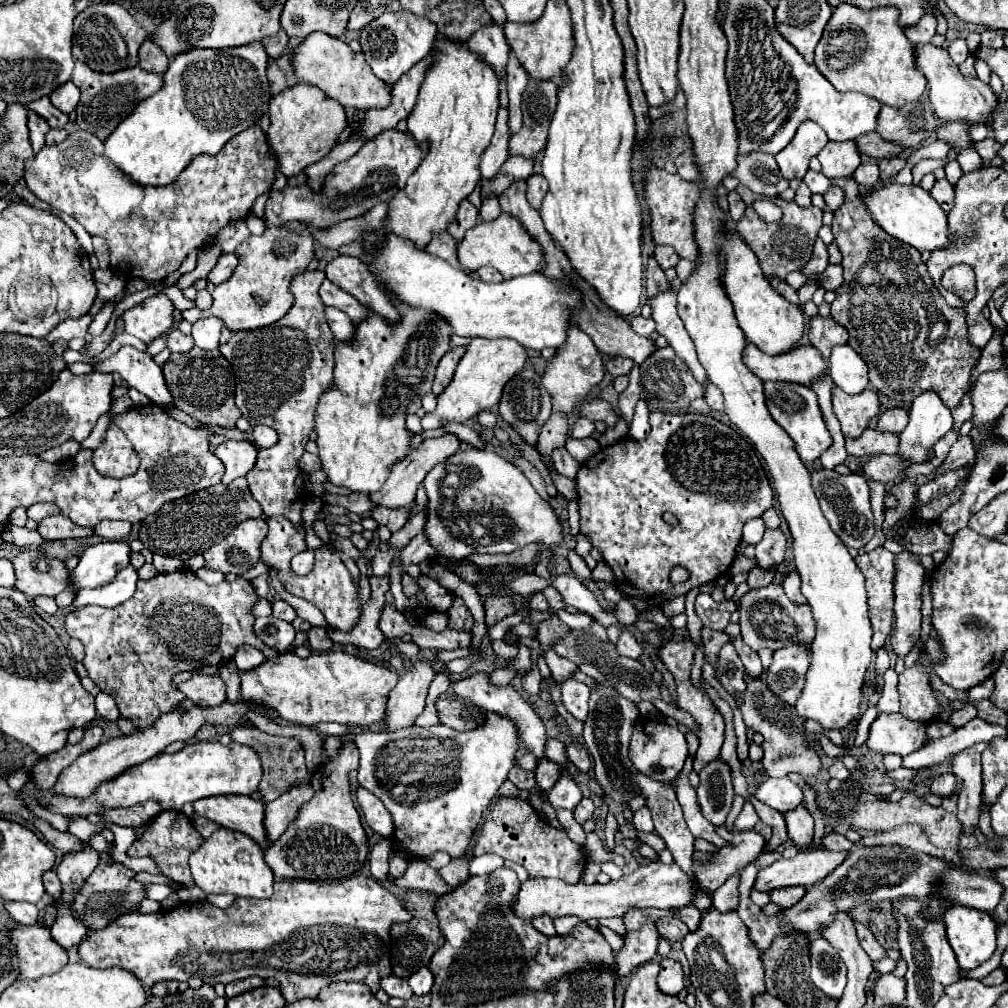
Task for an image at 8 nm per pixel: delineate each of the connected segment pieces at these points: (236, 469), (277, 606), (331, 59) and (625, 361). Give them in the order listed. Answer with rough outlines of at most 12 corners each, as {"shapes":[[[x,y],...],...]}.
{"shapes":[[[225,440],[215,448],[229,484],[255,466],[257,448],[247,440]],[[273,602],[273,616],[285,622],[297,618],[287,602]],[[323,32],[293,52],[301,82],[347,110],[385,108],[363,52]],[[615,356],[607,362],[611,376],[629,374],[635,362]]]}

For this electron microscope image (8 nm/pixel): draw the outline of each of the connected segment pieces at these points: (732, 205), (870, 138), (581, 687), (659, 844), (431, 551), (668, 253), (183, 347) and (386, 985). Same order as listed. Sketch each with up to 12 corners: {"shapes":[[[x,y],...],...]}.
{"shapes":[[[729,192],[729,214],[737,220],[745,212],[745,202],[737,192]],[[877,132],[855,138],[863,156],[885,158],[903,154],[891,142],[885,142]],[[573,678],[559,684],[569,714],[587,718],[589,686]],[[653,834],[637,836],[649,844],[657,854],[665,850],[665,842]],[[425,532],[401,550],[405,566],[429,562],[437,556]],[[655,246],[653,258],[661,270],[679,260],[671,246]],[[173,330],[167,338],[171,352],[189,352],[193,338],[181,330]],[[391,974],[381,980],[389,996],[409,1000],[411,986],[407,980]]]}

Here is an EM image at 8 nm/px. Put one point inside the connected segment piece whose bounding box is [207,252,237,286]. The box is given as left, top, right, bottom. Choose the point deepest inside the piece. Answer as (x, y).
(227, 263)

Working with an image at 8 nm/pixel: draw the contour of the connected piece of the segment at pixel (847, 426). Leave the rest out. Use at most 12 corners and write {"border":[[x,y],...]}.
{"border":[[833,388],[833,412],[843,436],[857,438],[879,414],[875,390]]}

